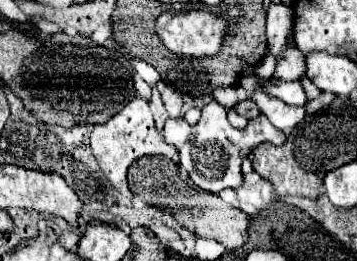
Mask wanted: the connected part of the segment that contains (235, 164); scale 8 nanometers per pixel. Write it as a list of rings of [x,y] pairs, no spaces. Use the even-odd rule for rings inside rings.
[[[211,101],[209,105],[203,107],[197,125],[187,125],[185,119],[167,119],[163,139],[165,143],[173,145],[179,151],[181,165],[189,171],[195,185],[209,193],[219,193],[227,187],[235,189],[243,183],[241,161],[255,149],[255,145],[269,142],[279,146],[285,143],[285,133],[269,123],[263,114],[249,120],[245,129],[235,129],[227,121],[225,107],[221,107],[217,101]],[[269,136],[270,138],[265,138]]]

